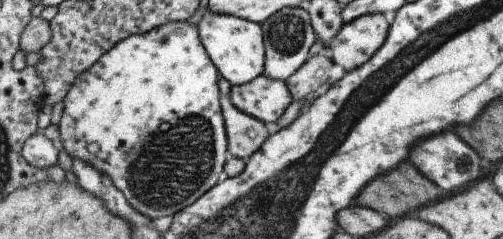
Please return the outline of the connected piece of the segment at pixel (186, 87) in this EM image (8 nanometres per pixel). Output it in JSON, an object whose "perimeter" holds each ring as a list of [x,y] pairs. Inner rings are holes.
{"perimeter":[[[188,21],[126,38],[81,73],[62,102],[62,117],[57,124],[62,149],[72,160],[80,159],[108,174],[144,215],[154,219],[175,217],[225,178],[224,166],[230,155],[220,78],[220,71],[200,40],[198,26]]]}

